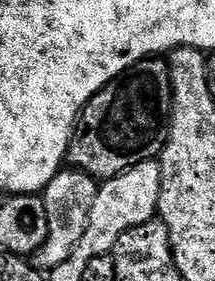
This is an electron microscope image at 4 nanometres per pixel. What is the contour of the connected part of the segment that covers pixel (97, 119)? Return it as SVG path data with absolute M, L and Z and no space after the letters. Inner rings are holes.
M167 74L134 76L130 77L132 80L128 84L104 88L87 103L81 117L81 131L71 145L70 163L96 176L99 182L117 178L141 162L156 159L167 147L173 107L171 77ZM139 99L148 100L151 104L138 108L135 103Z

